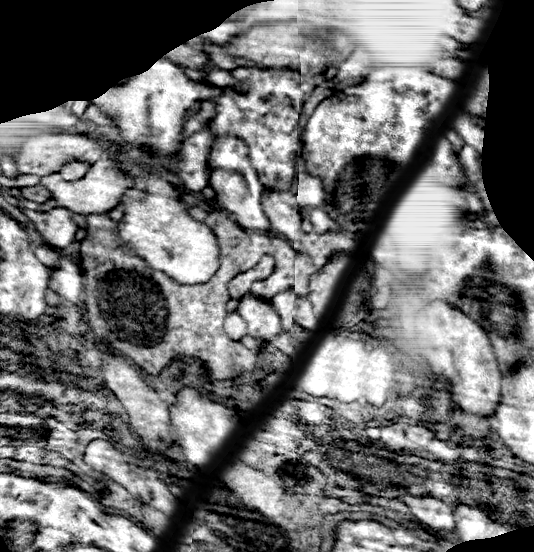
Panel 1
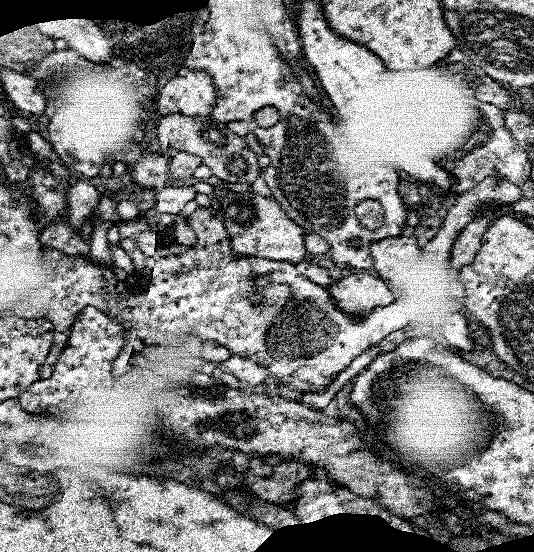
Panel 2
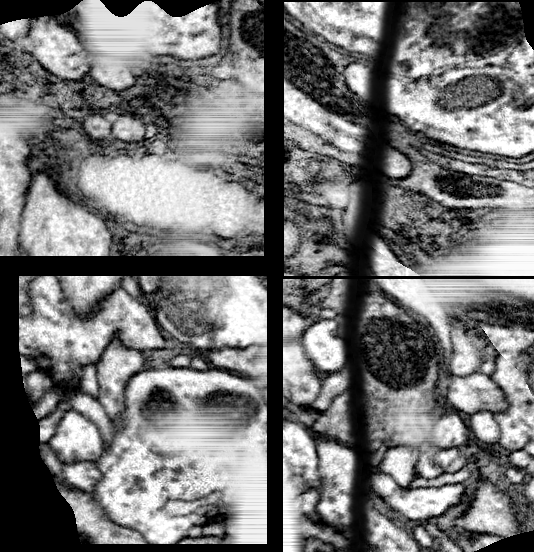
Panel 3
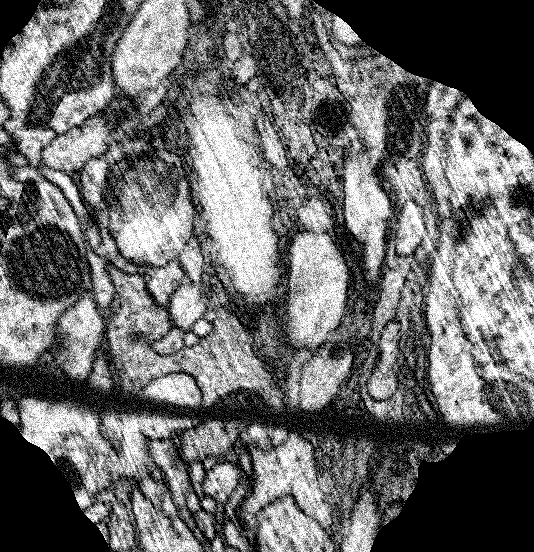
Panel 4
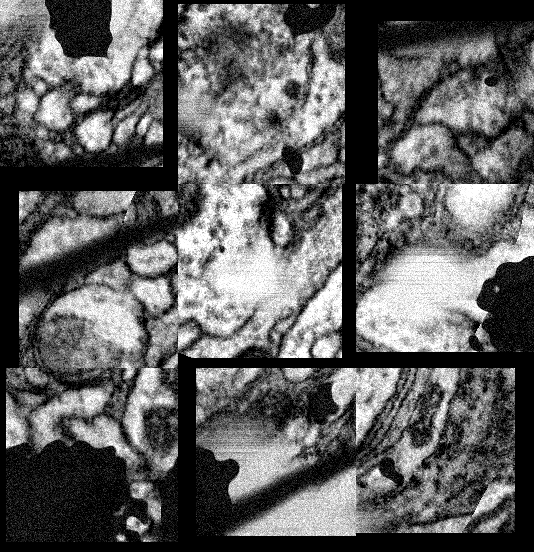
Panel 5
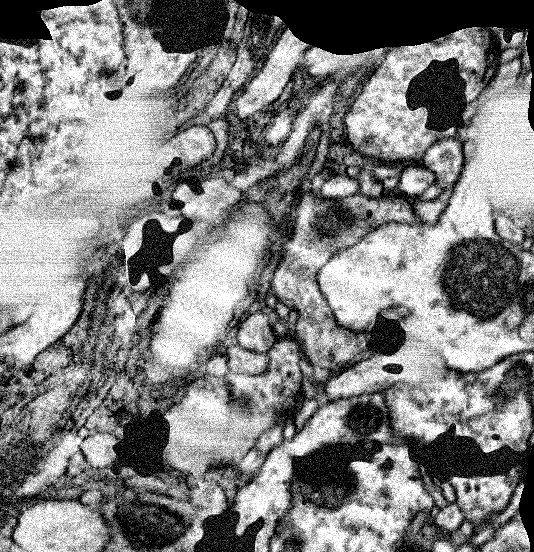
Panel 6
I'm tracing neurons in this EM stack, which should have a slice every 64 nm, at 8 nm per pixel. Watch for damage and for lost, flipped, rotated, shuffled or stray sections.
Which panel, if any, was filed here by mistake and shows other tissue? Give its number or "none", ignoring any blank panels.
2

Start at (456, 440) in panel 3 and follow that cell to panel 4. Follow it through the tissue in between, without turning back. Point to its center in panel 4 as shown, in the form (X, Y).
(220, 481)

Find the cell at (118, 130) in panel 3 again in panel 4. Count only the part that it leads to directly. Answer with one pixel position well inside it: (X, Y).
(244, 69)

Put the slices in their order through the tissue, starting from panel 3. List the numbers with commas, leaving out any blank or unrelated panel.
3, 5, 1, 4, 6

